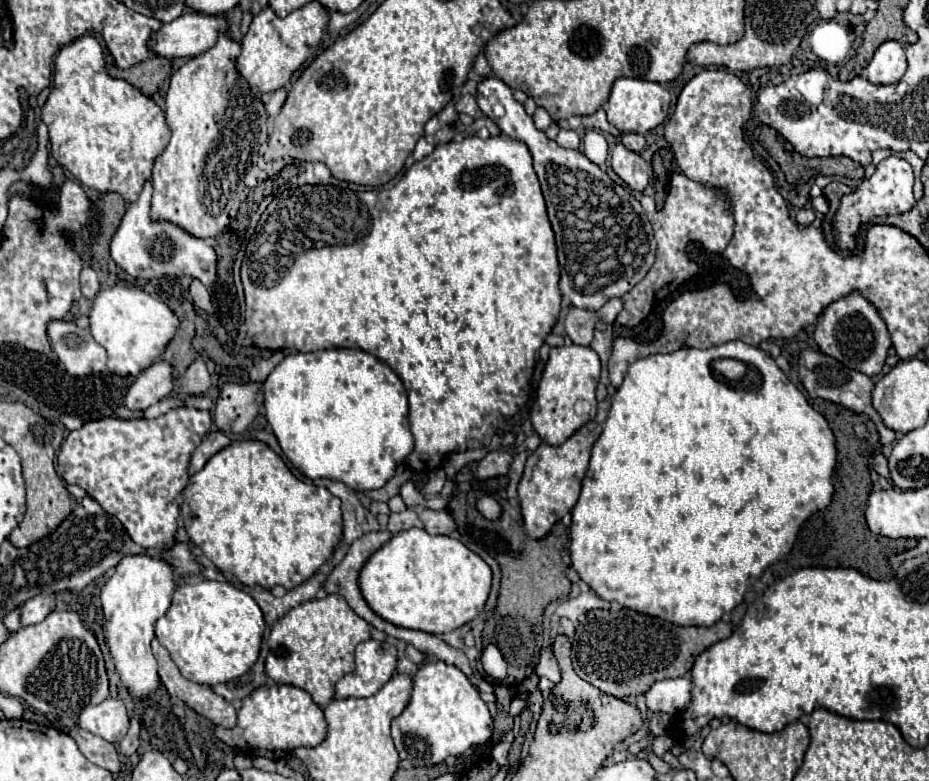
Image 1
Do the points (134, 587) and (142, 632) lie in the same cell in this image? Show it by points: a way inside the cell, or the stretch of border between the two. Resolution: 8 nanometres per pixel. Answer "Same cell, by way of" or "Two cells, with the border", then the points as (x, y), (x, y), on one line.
Same cell, by way of (130, 610), (133, 629)

